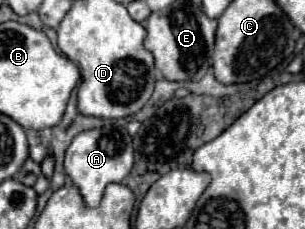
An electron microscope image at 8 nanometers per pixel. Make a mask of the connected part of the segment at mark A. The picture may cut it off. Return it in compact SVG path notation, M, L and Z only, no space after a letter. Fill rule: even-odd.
M105 126L81 132L73 138L65 154L65 172L81 190L87 206L99 206L103 190L111 182L121 182L133 166L133 142L125 128Z

